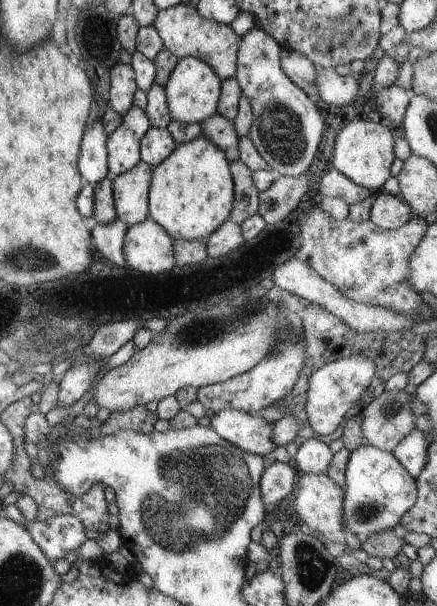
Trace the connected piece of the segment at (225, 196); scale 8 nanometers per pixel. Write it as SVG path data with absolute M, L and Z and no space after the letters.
M200 135L176 149L153 168L148 194L149 219L156 221L172 239L204 240L212 235L229 217L234 201L234 181L230 161L206 136Z

